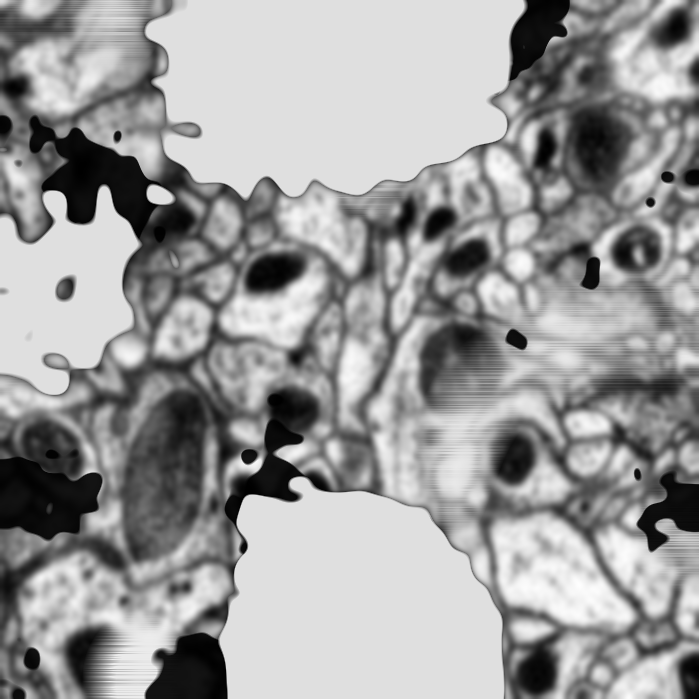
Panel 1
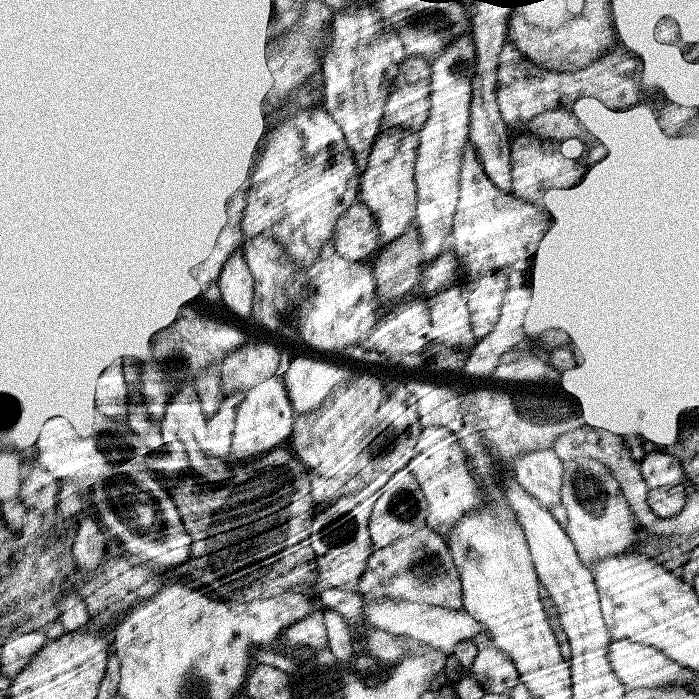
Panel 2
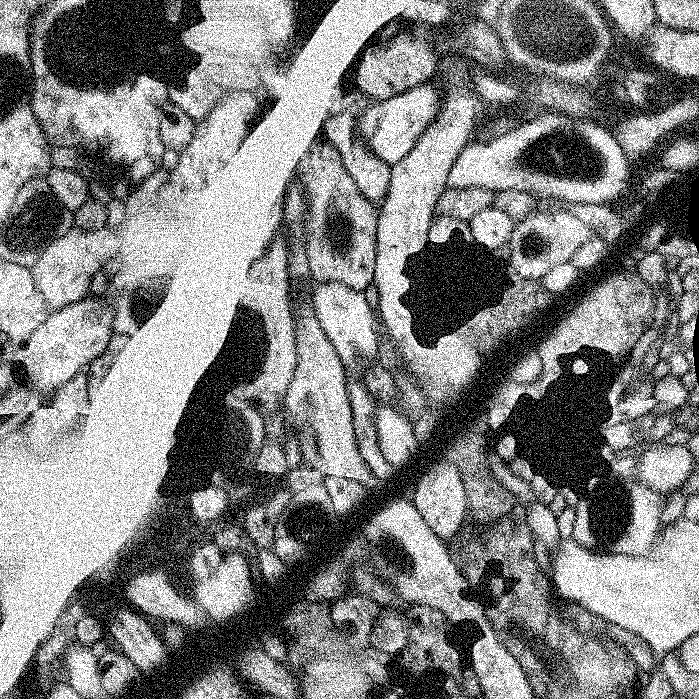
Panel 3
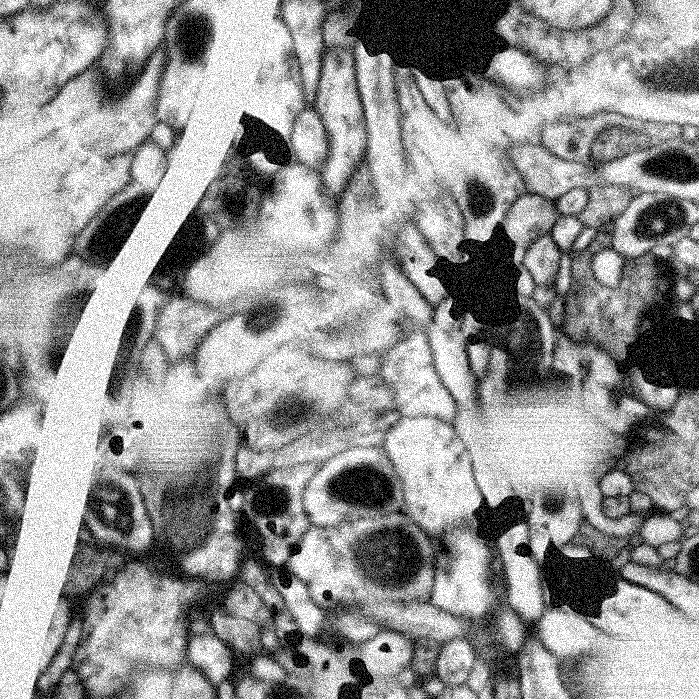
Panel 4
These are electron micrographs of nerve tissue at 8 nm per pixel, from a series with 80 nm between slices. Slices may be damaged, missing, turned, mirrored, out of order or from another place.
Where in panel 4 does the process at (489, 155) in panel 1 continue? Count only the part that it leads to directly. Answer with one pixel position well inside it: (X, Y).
(670, 169)

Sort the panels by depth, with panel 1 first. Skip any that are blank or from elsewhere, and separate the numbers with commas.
1, 2, 4, 3

